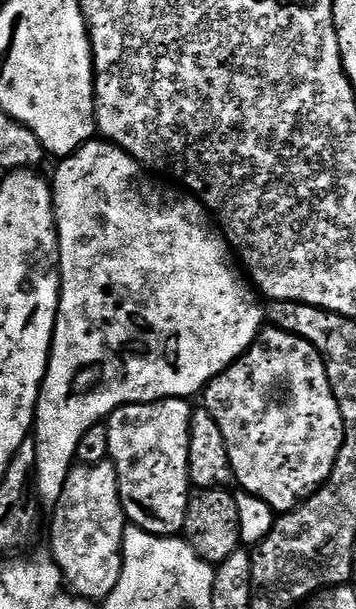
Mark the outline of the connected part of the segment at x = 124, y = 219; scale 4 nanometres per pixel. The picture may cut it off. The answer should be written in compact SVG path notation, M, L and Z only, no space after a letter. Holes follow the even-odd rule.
M94 139L88 144L80 143L78 145L80 148L76 147L69 155L58 161L59 169L55 172L55 182L53 180L50 185L51 203L55 208L56 230L59 231L62 316L59 317L58 336L53 337L52 340L52 350L48 355L48 364L43 373L43 384L39 388L39 401L35 407L33 439L35 466L39 470L59 468L62 464L74 465L79 443L84 434L100 422L106 421L112 412L116 412L125 404L154 404L156 400L191 398L194 392L202 393L232 360L243 355L252 339L250 336L258 330L259 320L261 322L260 305L255 305L256 293L242 275L239 277L235 273L236 265L233 263L229 245L217 231L212 217L202 203L178 187L177 189L166 188L165 185L158 184L155 180L142 180L139 177L141 165L138 160L133 159L121 148L114 147L102 139ZM167 252L175 252L175 264L191 264L191 272L187 272L187 268L179 268L179 272L175 272L179 280L187 280L187 276L191 276L191 288L163 288L163 264L167 264L167 260L159 260L159 256L167 256ZM171 292L179 292L179 296L171 300ZM183 292L191 292L191 300L183 300Z

